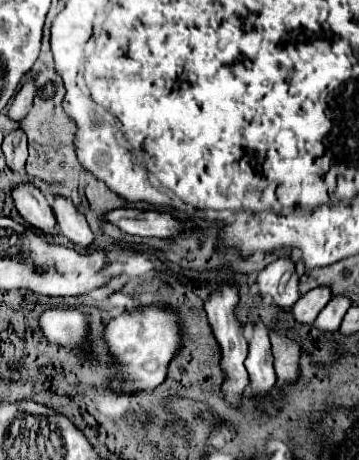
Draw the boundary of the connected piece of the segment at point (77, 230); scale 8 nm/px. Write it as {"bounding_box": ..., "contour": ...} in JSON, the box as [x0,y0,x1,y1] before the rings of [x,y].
{"bounding_box":[52,196,92,248],"contour":[[[54,196],[52,200],[52,210],[58,222],[60,232],[76,246],[88,248],[92,244],[92,230],[86,222],[86,218],[80,214],[80,210],[72,204],[72,200],[68,200],[66,196]]]}

